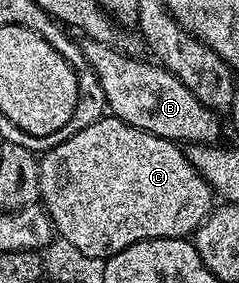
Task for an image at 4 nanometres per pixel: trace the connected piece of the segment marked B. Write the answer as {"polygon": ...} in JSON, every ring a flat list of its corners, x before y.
{"polygon":[[82,36,78,45,100,78,109,115,165,140,186,144,218,144,221,141,223,117,204,106,204,102,200,102,200,98,196,98,196,94,167,68,149,59,125,56,117,52,114,44,96,42,87,36]]}

